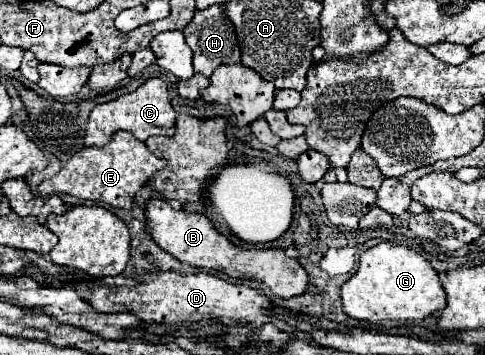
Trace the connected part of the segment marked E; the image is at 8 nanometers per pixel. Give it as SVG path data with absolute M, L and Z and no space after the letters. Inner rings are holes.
M116 132L112 142L104 148L82 148L76 152L68 164L50 180L44 180L38 190L40 196L48 198L52 194L70 194L80 200L104 202L114 208L130 210L136 192L148 182L148 178L166 168L166 160L154 156L146 144L138 142L130 132Z

